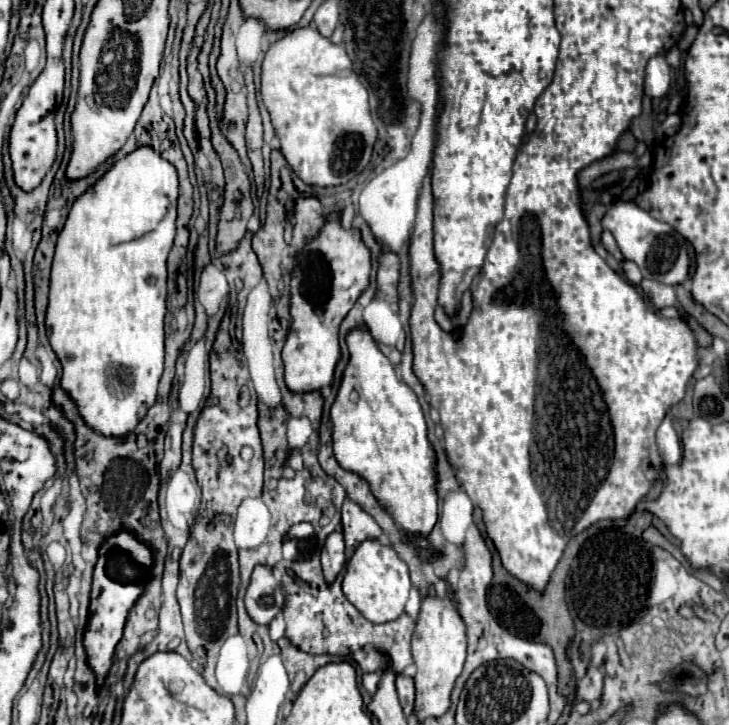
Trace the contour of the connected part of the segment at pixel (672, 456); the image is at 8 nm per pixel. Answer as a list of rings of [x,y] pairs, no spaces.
[[[669,417],[657,429],[657,445],[659,445],[659,453],[661,453],[665,465],[675,465],[683,459],[681,439],[679,439],[677,431],[673,429]]]

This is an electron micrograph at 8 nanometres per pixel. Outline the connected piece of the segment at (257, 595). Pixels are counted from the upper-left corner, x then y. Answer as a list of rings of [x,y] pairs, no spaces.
[[[263,565],[255,567],[245,593],[245,607],[249,617],[259,625],[269,625],[271,619],[281,611],[283,601],[283,589],[277,585],[271,569]]]

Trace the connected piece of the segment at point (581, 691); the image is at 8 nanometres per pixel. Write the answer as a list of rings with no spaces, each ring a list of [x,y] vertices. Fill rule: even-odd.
[[[601,667],[589,669],[587,675],[579,681],[577,699],[587,701],[589,705],[595,705],[595,703],[599,703],[601,693],[603,693],[603,671],[601,671]]]

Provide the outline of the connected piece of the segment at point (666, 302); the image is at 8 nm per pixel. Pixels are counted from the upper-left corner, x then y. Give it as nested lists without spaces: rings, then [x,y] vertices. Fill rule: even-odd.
[[[643,279],[643,281],[641,281],[641,289],[645,291],[647,299],[651,301],[651,305],[653,305],[655,309],[675,307],[675,305],[677,305],[675,289],[669,287],[669,285],[663,285],[663,283],[651,281],[651,279]]]

